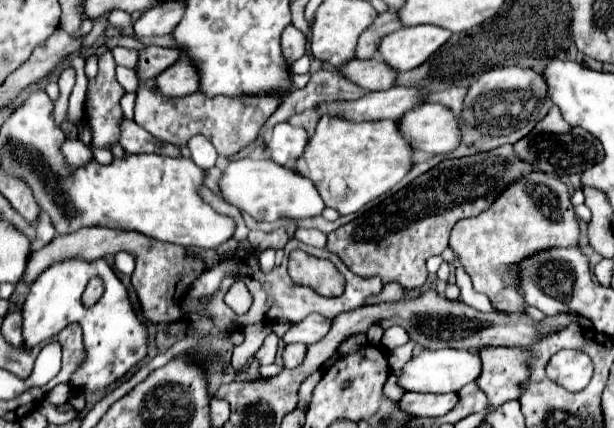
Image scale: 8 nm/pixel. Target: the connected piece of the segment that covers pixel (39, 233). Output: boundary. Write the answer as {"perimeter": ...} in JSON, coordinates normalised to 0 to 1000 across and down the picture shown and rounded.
{"perimeter":[[[65,495],[65,523],[59,528],[59,556],[65,561],[65,570],[78,570],[78,565],[85,565],[88,551],[91,551],[91,537],[85,533],[81,514]]]}

